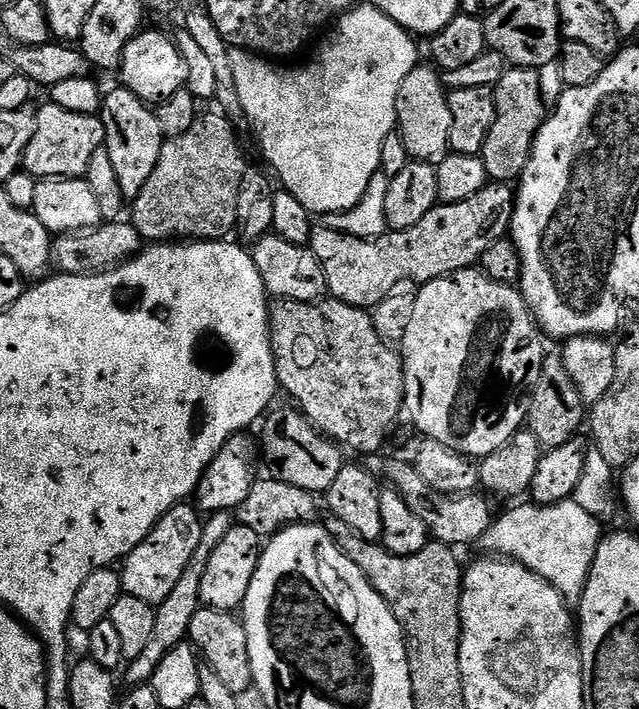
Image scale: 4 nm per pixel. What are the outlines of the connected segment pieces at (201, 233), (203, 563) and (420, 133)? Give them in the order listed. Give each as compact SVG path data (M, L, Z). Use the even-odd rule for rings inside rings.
M223 114L201 115L186 134L165 139L154 174L150 174L146 186L142 186L142 194L130 204L130 223L138 230L141 241L195 242L222 240L233 235L238 218L238 186L242 186L246 167L236 128L237 125Z
M231 511L216 512L204 520L202 542L198 542L198 550L194 550L194 558L190 558L190 563L186 565L186 571L182 574L181 580L174 586L173 592L166 598L166 602L155 605L154 635L150 638L146 650L142 650L142 654L138 654L138 658L127 661L126 667L123 669L126 685L137 688L143 684L151 684L154 670L158 670L162 658L166 658L166 654L170 654L170 650L174 650L174 646L188 640L190 622L194 618L194 614L198 614L198 610L202 607L200 602L202 574L210 562L210 554L214 554L218 542L222 542L222 538L226 538L226 534L230 534L233 523L234 516Z
M418 66L406 74L396 99L396 127L412 160L437 165L450 154L450 102L441 73L427 67Z

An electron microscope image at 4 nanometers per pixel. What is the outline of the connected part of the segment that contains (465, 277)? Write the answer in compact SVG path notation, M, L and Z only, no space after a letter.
M479 267L464 268L461 272L455 272L449 276L431 280L428 284L419 285L414 302L414 314L410 317L410 326L406 326L406 334L402 341L404 408L407 415L408 412L412 415L412 424L421 432L419 435L434 442L442 442L442 446L450 446L450 450L469 458L483 458L494 454L494 450L502 450L502 446L506 446L506 442L510 442L514 433L525 427L528 403L532 392L538 386L546 363L544 340L546 341L545 333L533 318L532 311L528 309L528 303L524 301L524 295L520 293L519 287L494 282L484 275Z

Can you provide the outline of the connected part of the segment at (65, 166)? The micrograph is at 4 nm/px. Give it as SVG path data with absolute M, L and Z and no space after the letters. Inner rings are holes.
M45 102L36 112L34 138L24 151L23 171L41 180L79 180L90 166L94 150L104 147L104 122L99 115L73 114L62 106Z

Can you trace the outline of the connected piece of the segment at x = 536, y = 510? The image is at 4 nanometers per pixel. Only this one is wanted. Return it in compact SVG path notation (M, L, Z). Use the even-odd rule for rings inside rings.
M573 499L550 506L525 502L493 519L490 530L478 542L481 553L517 560L536 572L550 586L560 589L562 598L570 606L579 605L590 578L590 566L600 545L602 524L593 514L582 510Z

